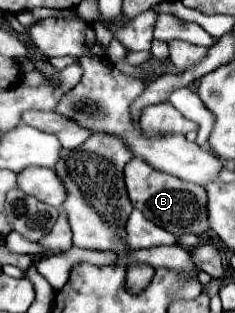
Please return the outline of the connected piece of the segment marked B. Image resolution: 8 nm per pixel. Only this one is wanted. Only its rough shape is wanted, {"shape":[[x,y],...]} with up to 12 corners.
{"shape":[[124,167],[132,205],[170,233],[208,229],[204,187]]}

